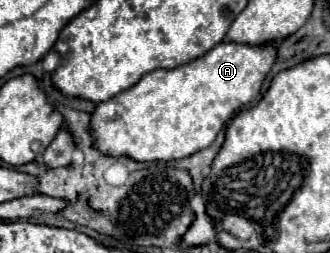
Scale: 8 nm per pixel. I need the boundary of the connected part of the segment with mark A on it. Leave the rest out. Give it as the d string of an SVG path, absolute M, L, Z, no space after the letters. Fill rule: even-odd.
M272 41L260 45L218 43L206 55L196 57L186 65L146 73L134 87L96 107L92 113L92 137L96 141L96 147L106 155L128 155L136 161L174 161L192 155L216 139L218 131L232 117L232 113L258 97L266 75L276 63L276 57L278 51Z

